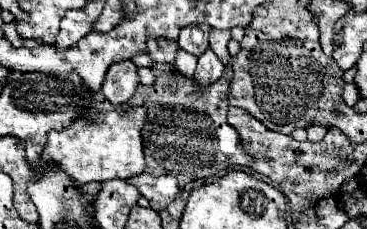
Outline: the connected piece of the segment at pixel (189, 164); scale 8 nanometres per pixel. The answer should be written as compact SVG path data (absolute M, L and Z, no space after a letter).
M157 64L153 74L157 78L155 84L139 84L137 92L127 102L131 106L139 104L147 108L147 118L141 130L145 170L139 176L129 178L129 184L137 186L155 212L161 212L169 202L173 202L185 184L199 178L207 180L211 174L227 168L249 166L253 160L243 150L237 130L227 124L227 92L231 84L229 70L219 82L207 88L187 80L171 64Z

